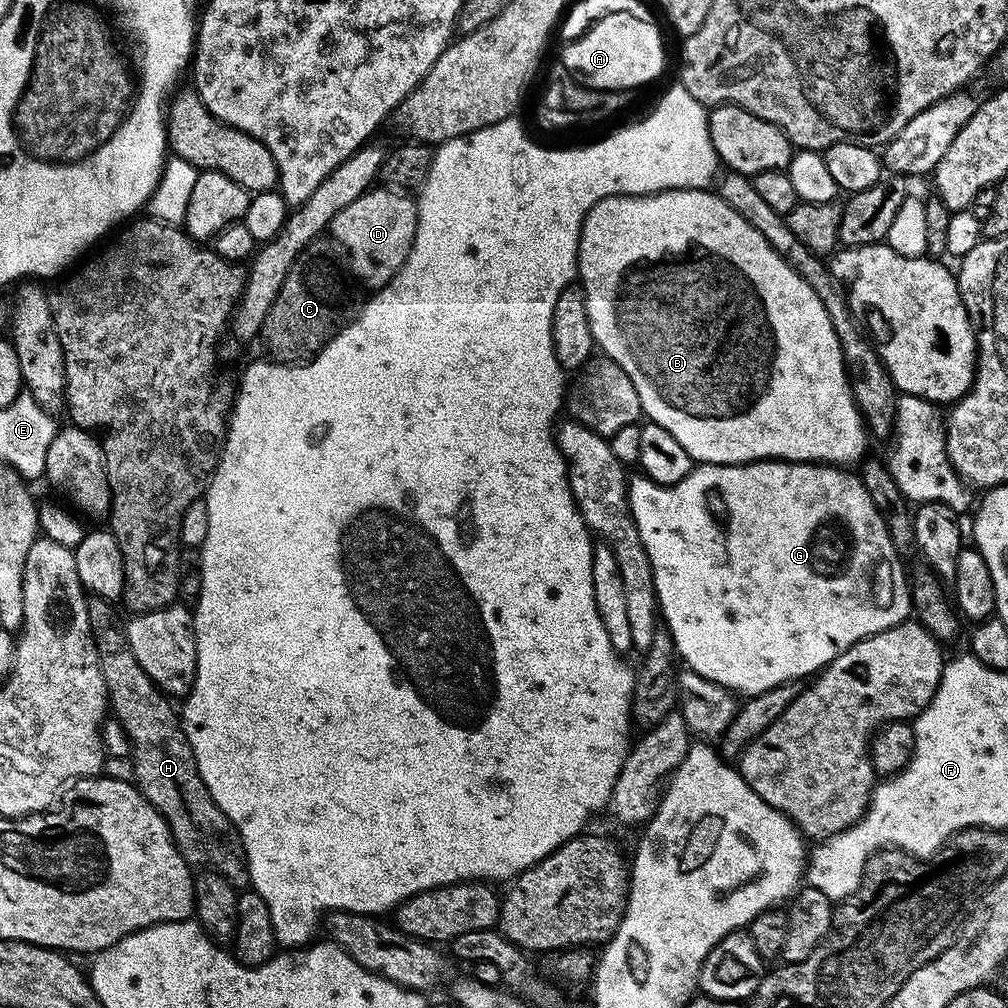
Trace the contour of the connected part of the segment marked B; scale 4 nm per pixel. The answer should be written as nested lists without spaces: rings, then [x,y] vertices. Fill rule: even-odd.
[[[678,188],[663,192],[651,192],[648,196],[607,196],[605,200],[597,202],[584,215],[580,241],[576,251],[576,266],[579,283],[583,284],[586,294],[586,314],[590,318],[590,330],[596,339],[596,348],[608,359],[618,362],[618,366],[622,366],[622,370],[626,370],[630,382],[634,382],[634,390],[638,390],[641,413],[649,421],[662,426],[663,430],[668,430],[678,440],[683,450],[686,450],[686,454],[692,457],[693,461],[700,464],[750,464],[753,460],[791,460],[793,462],[815,462],[833,466],[859,465],[865,459],[866,453],[864,451],[868,448],[870,433],[863,416],[860,415],[860,409],[856,406],[856,400],[852,396],[852,387],[848,385],[848,375],[844,369],[844,355],[840,349],[838,338],[834,334],[834,326],[830,322],[818,294],[814,294],[814,290],[810,290],[810,286],[806,286],[804,279],[772,249],[770,242],[766,242],[766,238],[762,238],[762,234],[758,234],[758,230],[754,230],[754,226],[750,226],[750,222],[746,222],[746,218],[734,214],[734,210],[730,210],[730,206],[726,206],[726,202],[722,202],[719,195],[712,193],[711,196],[710,193],[711,191],[708,190]]]

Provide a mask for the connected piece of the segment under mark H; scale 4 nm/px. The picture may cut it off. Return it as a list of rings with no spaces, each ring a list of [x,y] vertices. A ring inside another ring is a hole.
[[[95,598],[88,600],[90,630],[94,638],[94,646],[98,650],[102,678],[108,687],[110,712],[121,724],[121,728],[125,731],[131,744],[130,759],[134,783],[142,795],[148,799],[150,806],[154,806],[154,810],[158,810],[164,821],[168,823],[174,842],[188,865],[199,866],[201,869],[222,874],[238,890],[247,889],[250,884],[248,859],[244,853],[240,836],[236,833],[236,827],[214,802],[210,790],[206,790],[206,782],[202,782],[202,774],[198,774],[198,766],[194,762],[194,750],[190,750],[190,742],[180,724],[177,709],[172,709],[173,701],[160,691],[160,687],[146,674],[146,670],[142,670],[142,666],[138,666],[138,658],[134,658],[134,650],[130,650],[128,645],[124,624],[116,617],[116,612],[112,608],[115,607],[107,600]]]

